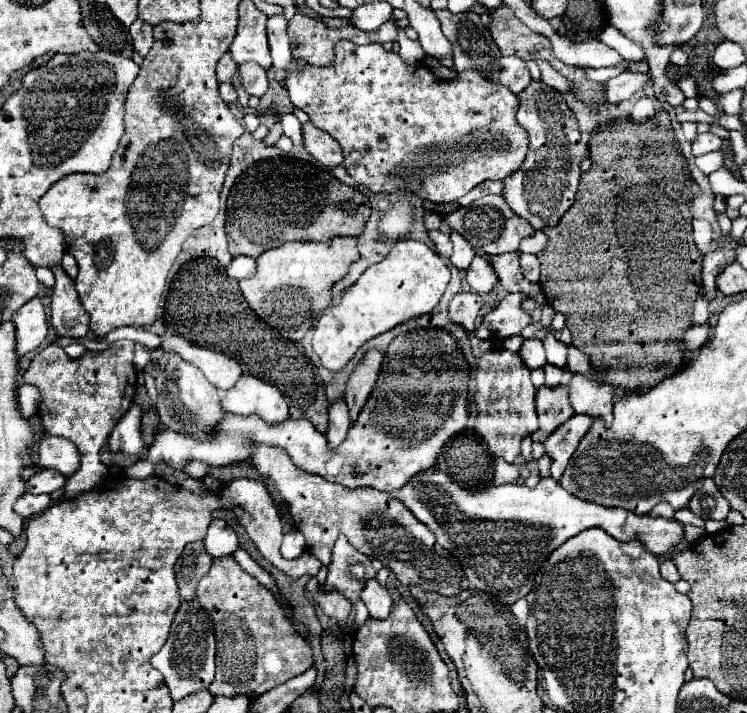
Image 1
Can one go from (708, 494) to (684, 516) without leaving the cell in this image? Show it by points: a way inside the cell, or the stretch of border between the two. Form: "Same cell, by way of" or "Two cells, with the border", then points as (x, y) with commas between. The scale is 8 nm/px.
Two cells, with the border (689, 507), (690, 512), (693, 512), (696, 516), (699, 516), (702, 520), (705, 521)

